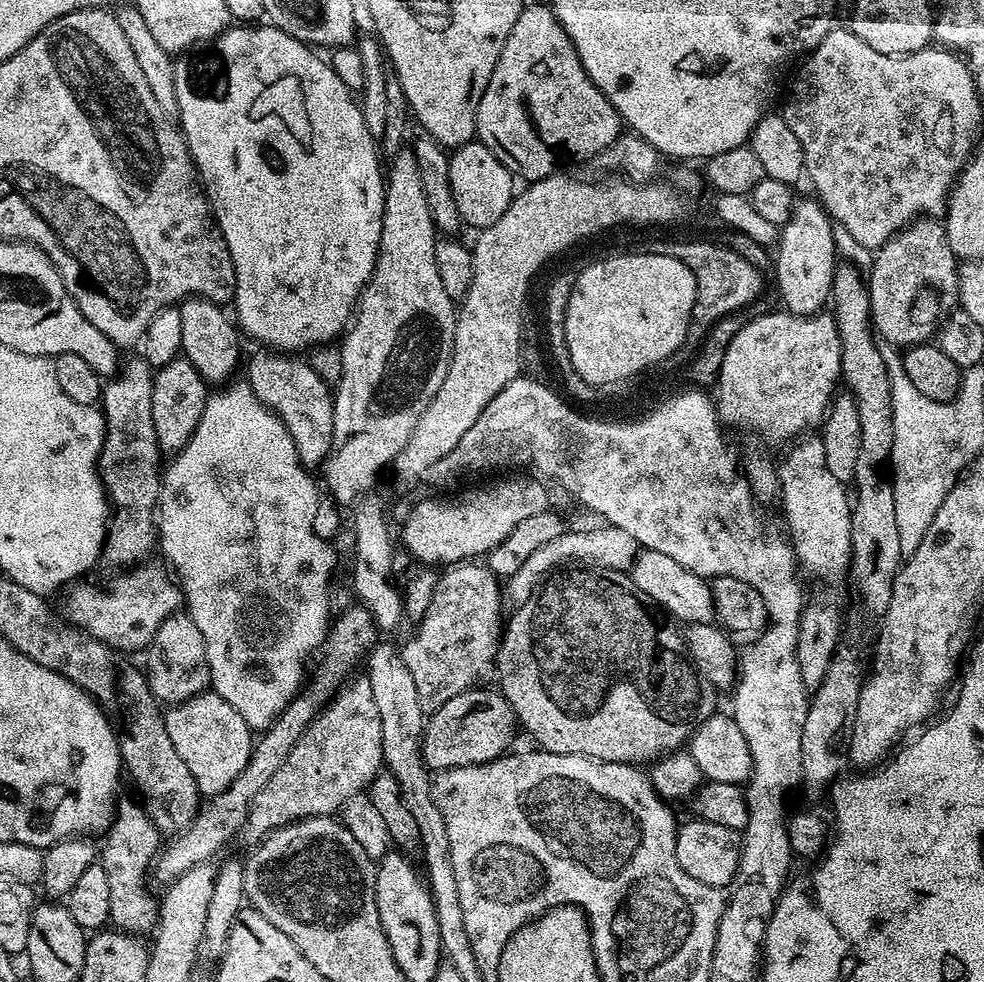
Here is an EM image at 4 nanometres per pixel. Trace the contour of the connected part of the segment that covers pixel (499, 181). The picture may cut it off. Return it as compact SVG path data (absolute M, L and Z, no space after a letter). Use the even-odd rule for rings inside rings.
M469 142L455 149L449 155L450 190L454 190L454 206L458 206L458 214L465 225L473 230L489 228L506 214L513 196L518 191L517 181L509 168L502 166L498 158L485 144Z

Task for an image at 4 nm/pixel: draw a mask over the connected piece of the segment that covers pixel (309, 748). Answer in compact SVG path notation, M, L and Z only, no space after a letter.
M360 674L351 682L345 683L340 691L328 701L323 711L298 738L286 762L278 766L278 774L274 774L274 778L270 778L270 782L266 782L266 786L258 790L248 811L244 827L238 833L239 839L244 839L248 846L255 846L273 828L281 828L296 820L305 820L311 816L335 817L348 801L361 795L371 785L374 777L382 771L383 763L382 718L379 717L378 704L374 702L374 693L367 675Z

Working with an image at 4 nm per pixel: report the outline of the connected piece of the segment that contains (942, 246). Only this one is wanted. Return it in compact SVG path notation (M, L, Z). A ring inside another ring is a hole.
M917 218L875 249L874 256L876 261L872 269L866 272L866 283L875 331L883 341L897 348L927 343L941 327L948 314L947 310L957 303L960 286L958 261L954 250L950 250L943 223L936 218Z

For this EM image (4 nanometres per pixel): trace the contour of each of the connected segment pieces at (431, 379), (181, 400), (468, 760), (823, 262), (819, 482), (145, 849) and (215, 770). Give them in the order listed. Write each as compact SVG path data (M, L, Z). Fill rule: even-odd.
M405 146L398 150L396 156L391 157L390 164L392 166L389 169L387 167L386 183L384 185L384 213L382 214L380 253L376 255L376 269L373 270L368 284L360 292L360 299L354 309L350 327L342 336L344 345L338 349L342 374L339 383L334 386L332 402L334 406L334 438L332 439L332 450L328 453L322 465L322 471L324 471L322 484L327 495L340 506L351 506L360 495L371 493L377 487L375 484L376 479L380 476L380 471L387 464L389 467L395 461L396 455L406 446L410 434L414 434L414 426L418 426L418 418L422 418L426 406L430 406L434 394L438 394L438 386L442 386L442 378L446 378L446 370L450 366L452 347L454 346L454 330L456 329L458 308L450 298L450 294L446 294L446 289L442 286L442 277L438 274L438 262L434 262L434 250L436 249L438 233L436 224L430 214L430 206L426 206L426 194L422 191L422 174L418 170L418 158L414 158L411 147Z
M177 358L166 362L166 366L155 369L152 378L152 409L154 410L154 434L158 438L161 453L181 452L190 442L202 410L210 395L209 385L198 374L187 358Z
M477 686L456 694L427 717L422 736L422 758L431 771L487 764L509 749L506 739L497 738L504 732L506 705L503 696L497 689L482 689Z
M797 199L792 205L790 218L779 229L779 241L774 248L774 284L779 288L779 299L783 307L794 316L814 316L829 303L832 283L838 267L836 260L836 236L832 233L834 221L820 200Z
M805 435L793 444L796 445L789 450L788 457L782 462L780 460L778 464L779 499L784 502L784 514L788 518L788 528L792 531L790 543L796 551L799 571L805 577L813 576L816 580L825 580L826 583L832 584L843 576L845 579L850 568L853 501L846 485L838 478L834 478L830 466L826 466L826 446L821 442L819 435Z
M121 799L116 805L116 815L103 837L104 848L99 849L98 863L106 870L110 885L110 920L119 931L133 934L151 933L158 919L158 900L148 889L150 869L162 848L162 833L148 817L143 803L135 799Z
M205 690L180 704L171 705L165 711L164 721L166 734L170 734L170 742L174 742L174 750L182 754L182 762L186 762L190 774L194 774L196 791L201 797L222 794L246 770L252 757L253 729L217 692Z

